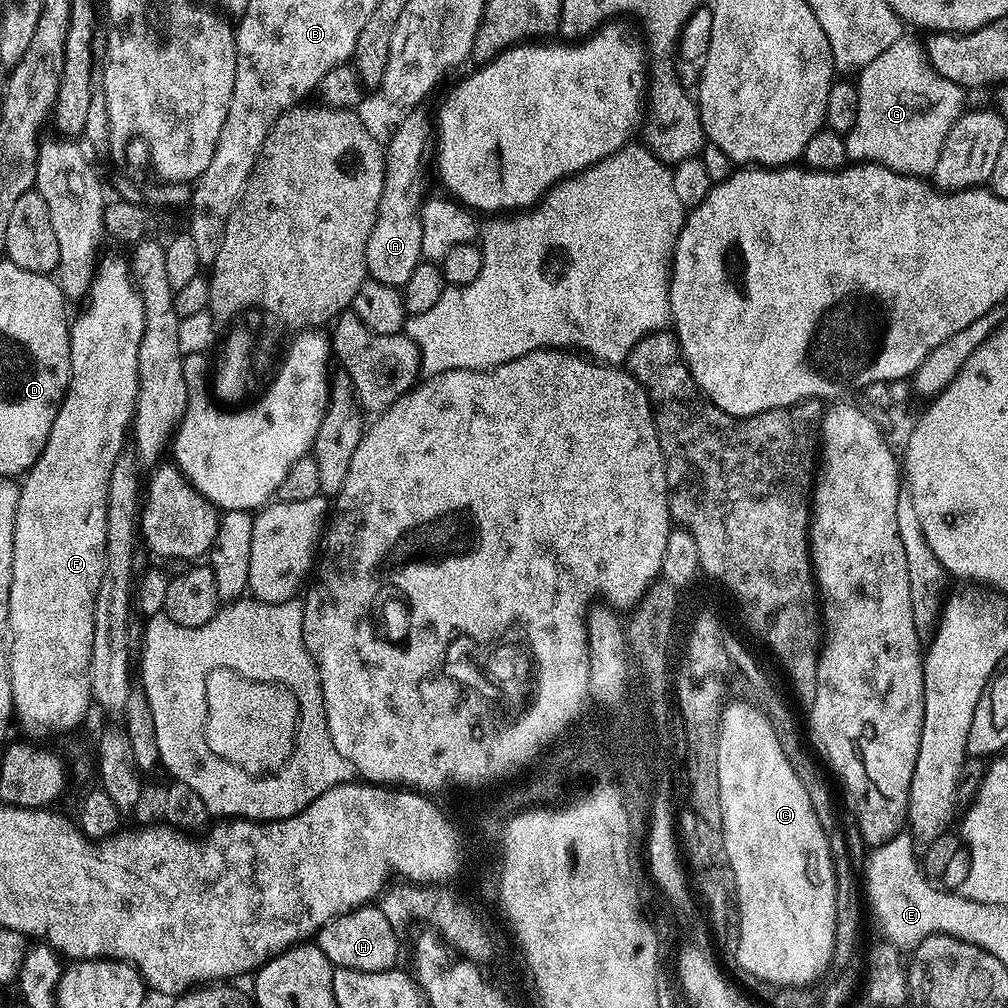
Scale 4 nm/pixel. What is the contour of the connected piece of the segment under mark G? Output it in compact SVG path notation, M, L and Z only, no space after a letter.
M901 38L883 54L878 54L870 66L858 73L858 118L852 129L844 136L849 161L881 164L900 176L931 177L938 166L938 154L942 154L942 142L946 134L965 111L965 89L942 78L932 69L925 49L918 48L909 38Z

